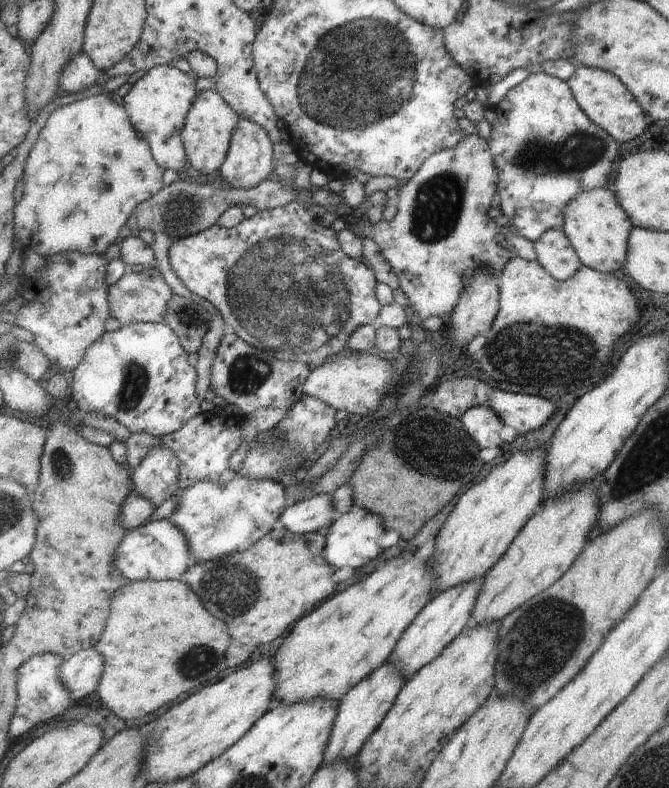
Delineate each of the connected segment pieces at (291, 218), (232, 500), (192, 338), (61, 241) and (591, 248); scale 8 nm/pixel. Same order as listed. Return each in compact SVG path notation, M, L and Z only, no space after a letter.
M291 202L280 208L259 211L253 217L244 219L241 224L233 229L225 229L217 224L201 233L177 239L169 246L169 263L178 279L181 280L182 285L194 295L212 303L230 330L236 333L242 340L245 340L250 346L257 349L261 348L263 351L280 351L283 353L283 360L300 361L313 370L324 366L331 357L338 356L343 350L346 350L351 336L361 326L376 325L384 308L376 298L376 287L379 283L377 283L377 278L375 278L372 270L369 270L360 259L350 258L342 250L337 232L329 227L323 228L317 221L317 218L311 215L310 210L307 209L307 205L299 202Z
M239 474L227 483L202 481L177 492L176 509L167 519L184 533L194 563L215 561L252 548L277 528L289 506L286 490L274 479L256 480Z
M175 294L167 306L165 324L168 325L183 342L183 349L188 354L198 354L203 347L203 340L210 332L209 310L195 302Z
M100 93L63 107L57 107L50 114L25 160L24 176L21 178L23 182L23 196L17 203L14 211L17 239L23 246L23 249L32 247L44 259L57 257L60 253L73 253L75 251L84 254L111 255L115 252L115 242L117 242L123 226L131 218L131 214L143 202L149 201L161 193L161 190L164 188L163 172L164 169L155 161L151 148L149 148L149 142L143 137L141 132L137 132L133 128L127 110L123 108L123 105L117 104L111 94Z
M595 188L579 194L567 207L563 230L578 258L588 268L620 275L629 252L630 235L635 228L617 196L609 188Z

